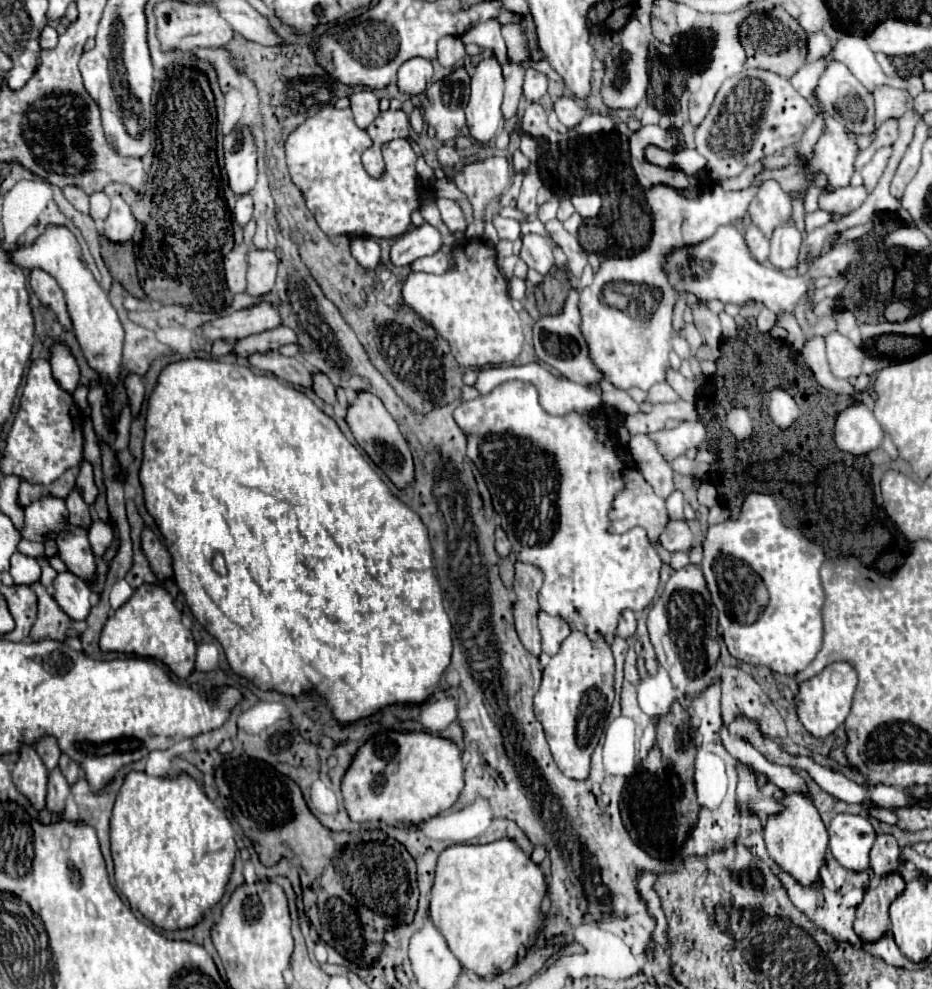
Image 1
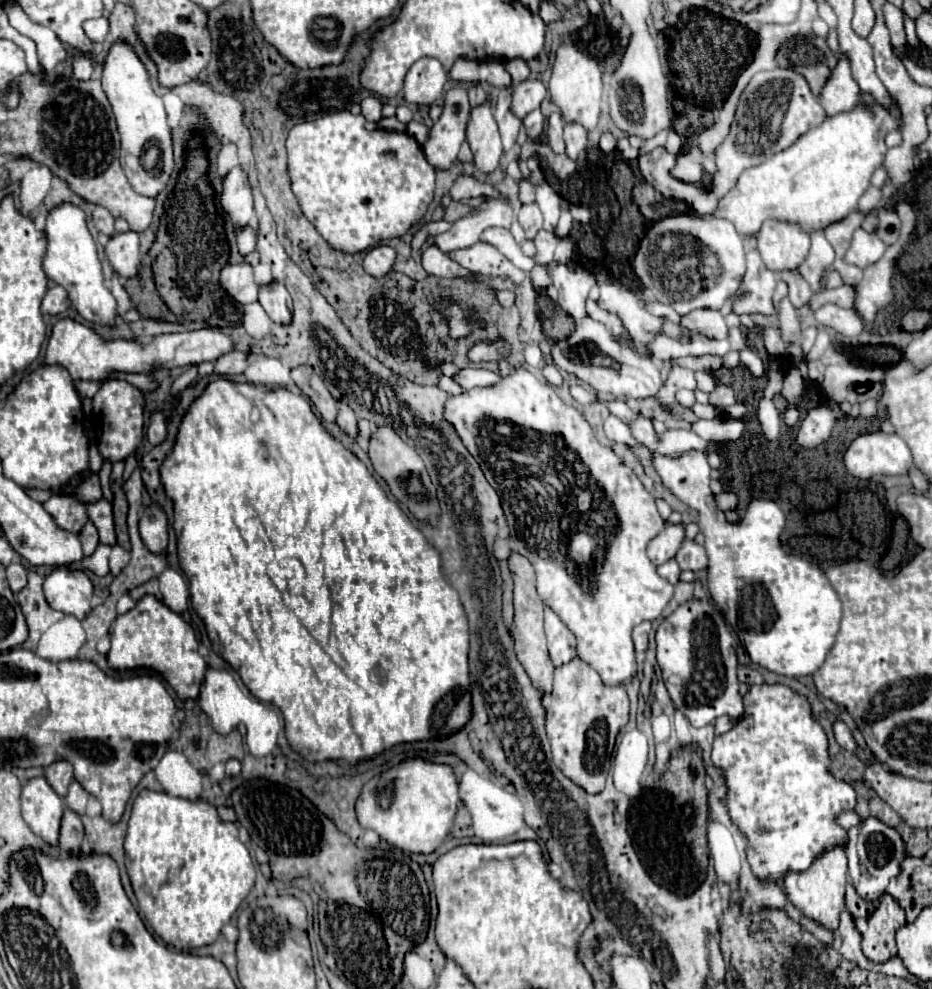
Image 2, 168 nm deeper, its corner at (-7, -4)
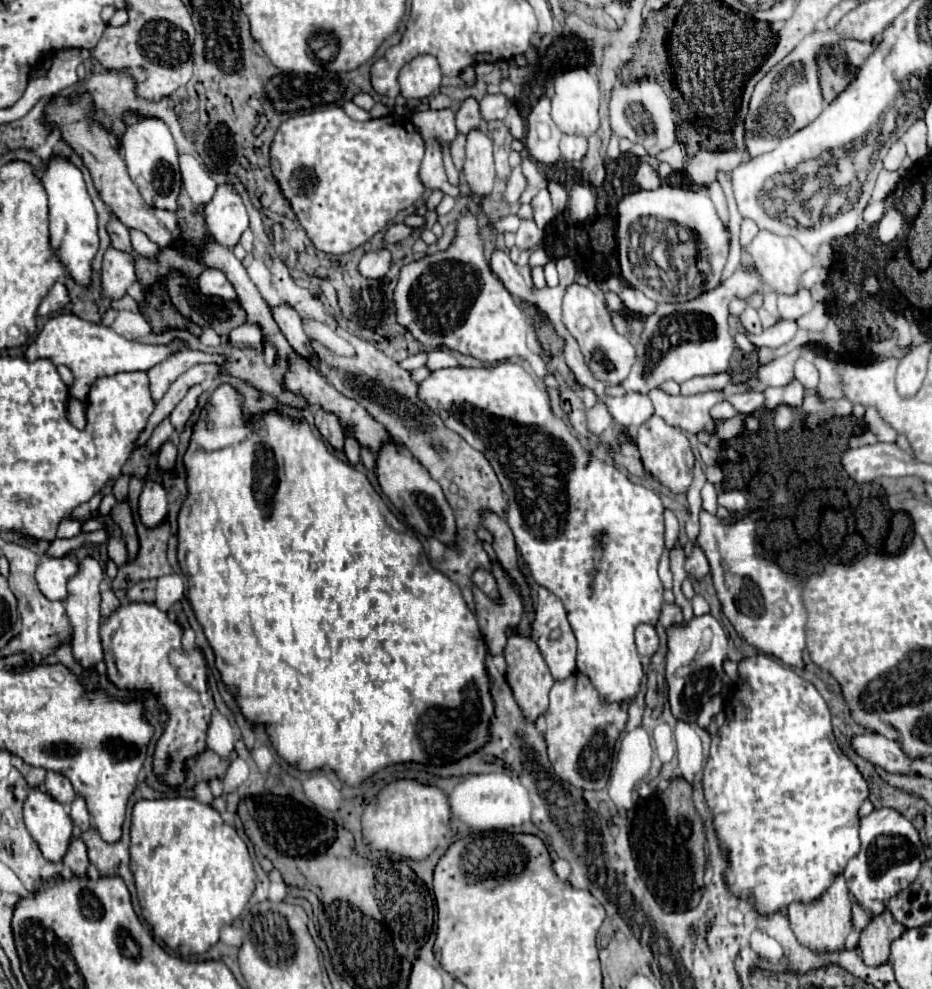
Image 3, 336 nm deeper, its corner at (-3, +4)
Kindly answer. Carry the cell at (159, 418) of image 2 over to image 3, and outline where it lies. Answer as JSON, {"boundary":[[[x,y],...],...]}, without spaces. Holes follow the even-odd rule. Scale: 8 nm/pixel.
{"boundary":[[[170,440],[164,442],[162,448],[160,448],[160,454],[158,454],[158,464],[160,464],[162,472],[172,474],[176,470],[176,456],[178,456],[176,446]]]}

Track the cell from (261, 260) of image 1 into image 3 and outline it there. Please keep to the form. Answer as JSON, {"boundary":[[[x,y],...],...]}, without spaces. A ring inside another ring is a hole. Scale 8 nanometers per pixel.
{"boundary":[[[278,306],[278,308],[272,308],[272,316],[274,316],[280,332],[286,336],[286,340],[294,348],[294,352],[304,356],[308,362],[316,364],[318,358],[314,358],[314,350],[312,350],[310,338],[304,334],[304,328],[302,328],[298,312],[294,308],[290,308],[290,306]]]}

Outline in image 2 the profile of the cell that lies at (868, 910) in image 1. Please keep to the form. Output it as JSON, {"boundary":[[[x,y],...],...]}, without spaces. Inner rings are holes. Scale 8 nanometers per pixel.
{"boundary":[[[884,894],[876,910],[868,918],[868,928],[862,936],[862,950],[874,962],[884,962],[896,954],[894,934],[906,924],[906,916],[898,900],[890,894]]]}

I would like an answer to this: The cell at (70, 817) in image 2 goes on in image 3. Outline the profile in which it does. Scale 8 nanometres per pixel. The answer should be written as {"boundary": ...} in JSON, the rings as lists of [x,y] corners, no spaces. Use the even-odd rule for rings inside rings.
{"boundary":[[[74,838],[70,848],[68,848],[68,854],[64,858],[64,864],[68,868],[74,868],[74,874],[76,876],[86,876],[86,870],[88,870],[88,854],[86,854],[86,846],[82,844],[80,838]]]}

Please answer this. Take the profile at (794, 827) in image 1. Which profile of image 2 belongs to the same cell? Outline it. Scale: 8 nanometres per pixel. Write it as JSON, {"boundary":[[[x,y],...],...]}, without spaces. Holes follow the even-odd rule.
{"boundary":[[[834,848],[834,852],[822,852],[822,856],[818,856],[818,860],[814,860],[814,864],[810,864],[806,872],[794,872],[790,876],[784,876],[782,882],[792,904],[808,918],[824,924],[826,928],[838,926],[838,916],[844,908],[844,890],[848,884],[846,854],[842,848]]]}

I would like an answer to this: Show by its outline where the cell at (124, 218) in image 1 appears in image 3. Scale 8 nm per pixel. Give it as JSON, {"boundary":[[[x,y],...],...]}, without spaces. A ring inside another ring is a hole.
{"boundary":[[[112,246],[104,254],[102,264],[102,298],[118,300],[126,294],[126,290],[136,282],[134,260],[130,254],[114,250]]]}

